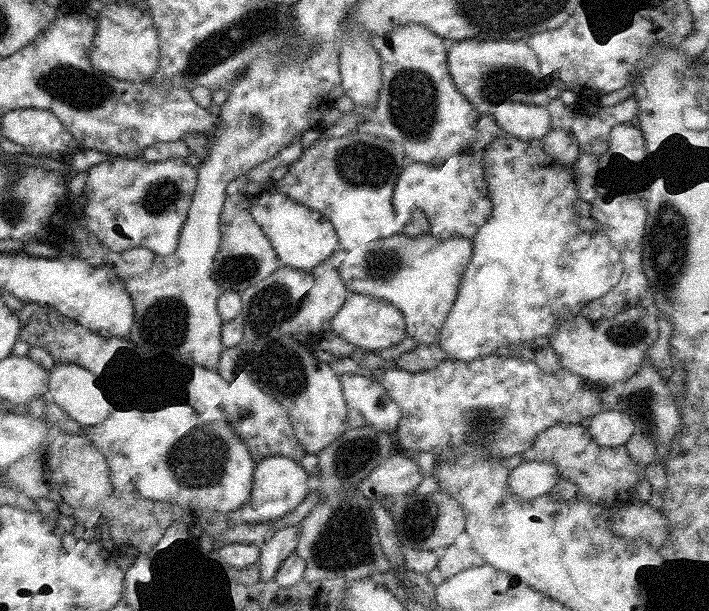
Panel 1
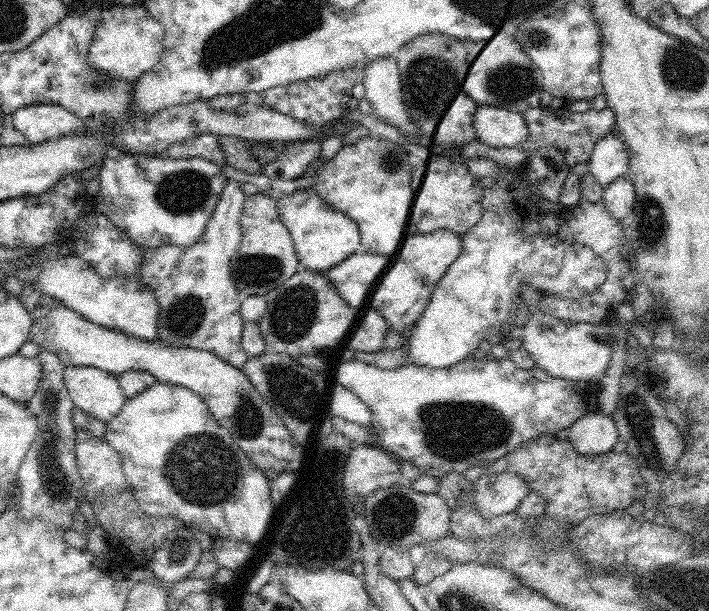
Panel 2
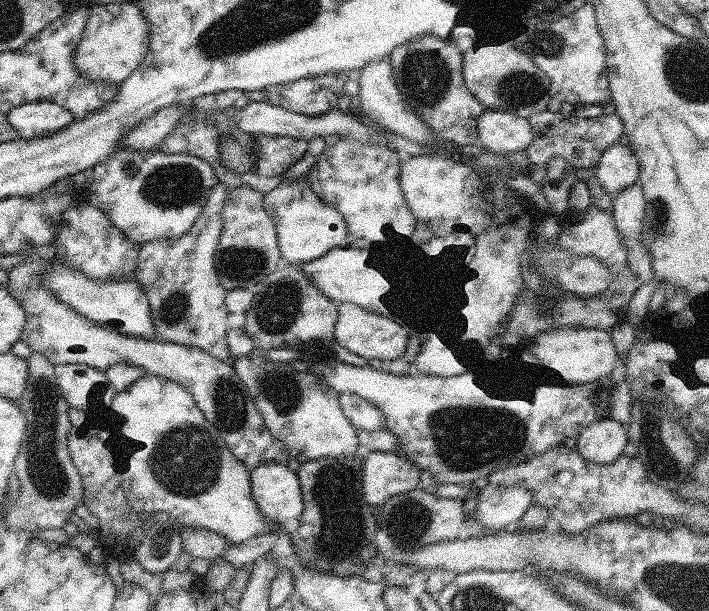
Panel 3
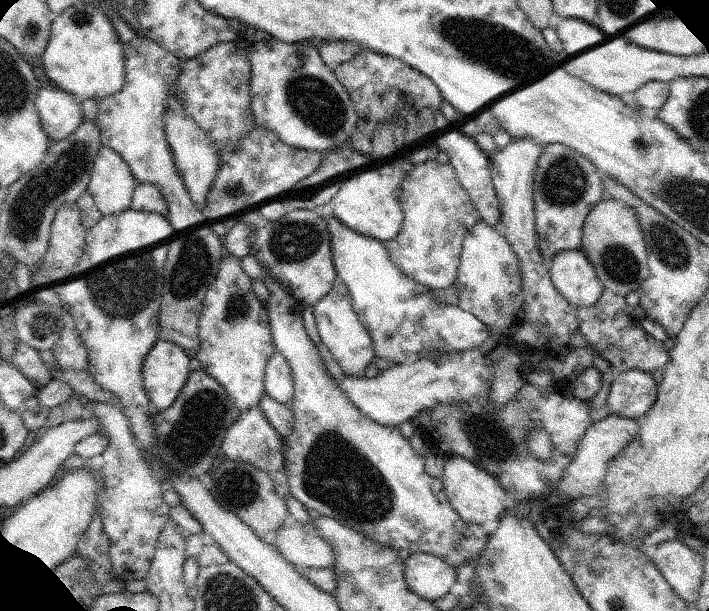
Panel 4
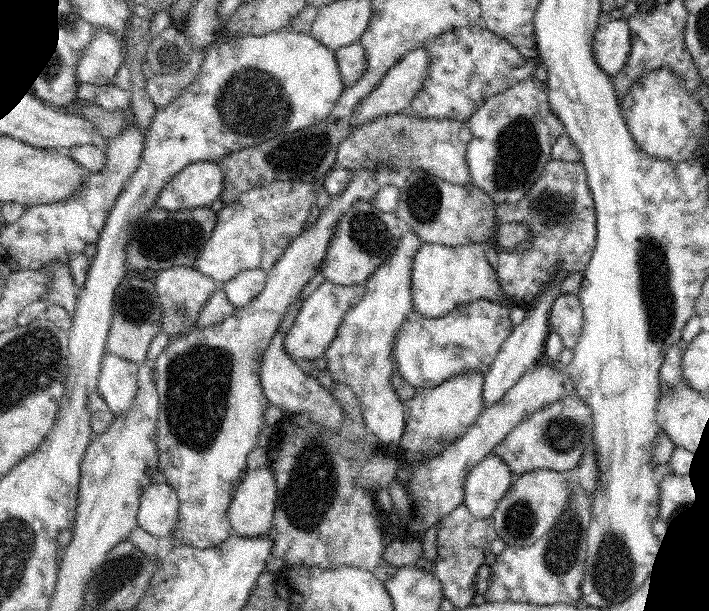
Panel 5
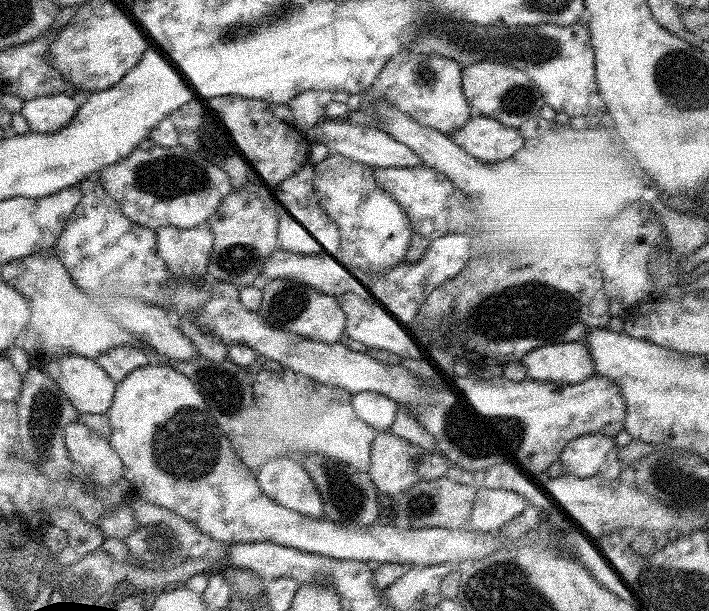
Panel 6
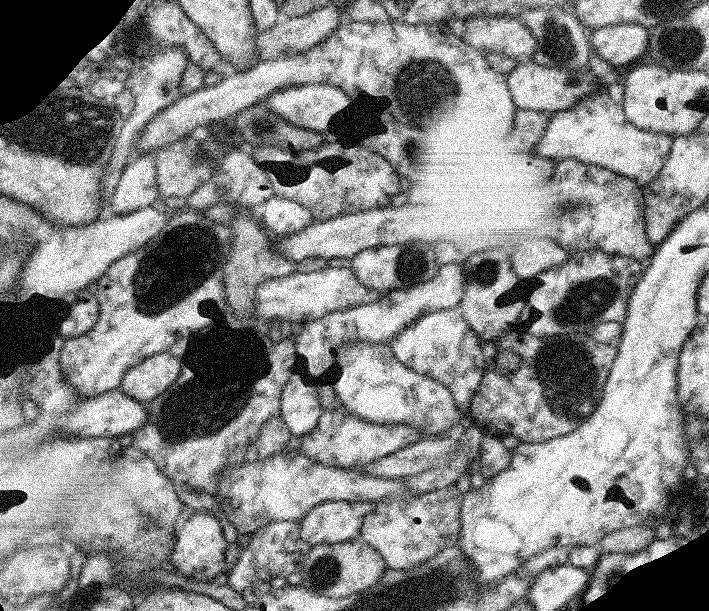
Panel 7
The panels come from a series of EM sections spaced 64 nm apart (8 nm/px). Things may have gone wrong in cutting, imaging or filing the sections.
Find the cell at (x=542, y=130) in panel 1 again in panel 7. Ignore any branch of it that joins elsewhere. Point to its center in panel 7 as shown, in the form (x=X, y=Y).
(x=335, y=522)

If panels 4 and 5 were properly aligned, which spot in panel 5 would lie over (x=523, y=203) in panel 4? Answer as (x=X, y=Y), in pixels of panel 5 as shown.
(x=521, y=409)

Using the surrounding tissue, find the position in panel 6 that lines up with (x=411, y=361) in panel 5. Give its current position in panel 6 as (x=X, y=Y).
(x=387, y=243)

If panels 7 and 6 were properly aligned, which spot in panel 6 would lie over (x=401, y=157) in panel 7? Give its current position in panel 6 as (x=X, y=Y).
(x=240, y=401)

